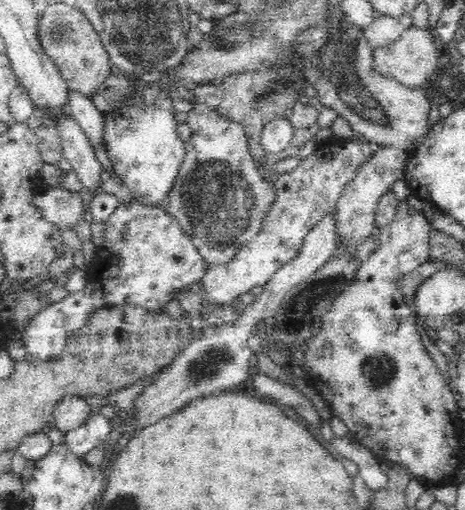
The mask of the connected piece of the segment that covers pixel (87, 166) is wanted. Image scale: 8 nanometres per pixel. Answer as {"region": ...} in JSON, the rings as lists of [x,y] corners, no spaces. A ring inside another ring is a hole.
{"region":[[[43,114],[44,124],[50,124],[56,127],[58,134],[61,138],[61,143],[63,146],[63,156],[70,162],[70,168],[77,175],[77,178],[82,182],[88,190],[98,190],[100,184],[102,184],[102,171],[103,164],[96,158],[95,150],[90,142],[86,133],[82,131],[82,127],[68,115],[65,119],[60,119],[59,121],[54,121],[54,119],[49,120],[45,114]]]}

